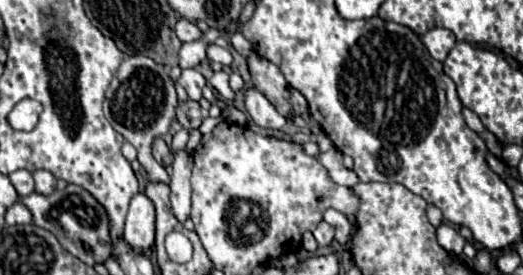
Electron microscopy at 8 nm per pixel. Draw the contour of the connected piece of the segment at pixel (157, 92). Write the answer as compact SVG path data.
M145 55L127 57L119 65L119 69L105 93L103 113L105 113L107 121L113 125L113 129L117 133L121 133L137 149L137 159L143 165L143 169L147 171L151 183L165 183L165 185L171 183L171 177L165 171L165 167L153 159L151 143L155 137L167 133L167 129L175 117L175 107L177 107L175 83L165 73L163 65L155 63L151 57L145 57Z

